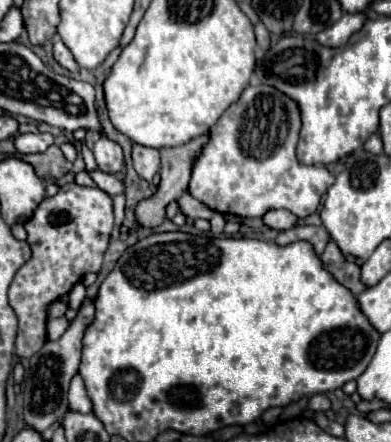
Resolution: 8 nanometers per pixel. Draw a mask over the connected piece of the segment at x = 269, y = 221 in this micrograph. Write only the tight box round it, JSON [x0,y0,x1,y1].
[263,210,297,230]

